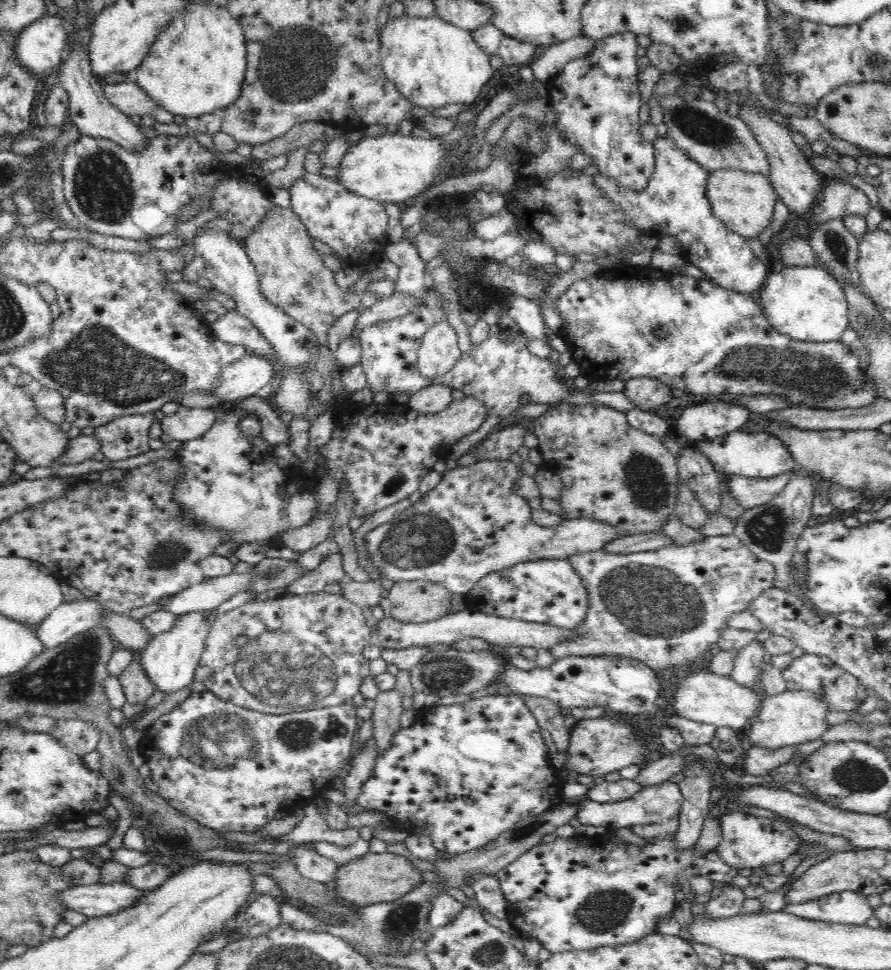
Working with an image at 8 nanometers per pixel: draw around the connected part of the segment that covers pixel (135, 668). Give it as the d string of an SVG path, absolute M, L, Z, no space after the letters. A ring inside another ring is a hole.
M134 660L119 678L124 696L128 704L143 704L152 696L155 686L150 683L150 679L142 669L142 663Z

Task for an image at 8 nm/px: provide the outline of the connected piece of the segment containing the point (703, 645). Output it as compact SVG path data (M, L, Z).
M734 534L723 536L710 536L706 537L704 541L700 543L691 543L678 547L670 545L659 550L649 552L638 552L635 554L618 555L606 553L604 550L596 550L591 552L584 552L568 559L570 565L574 568L574 571L586 582L587 592L590 596L590 609L588 615L578 626L572 628L574 634L566 640L566 642L560 642L552 648L548 648L554 659L560 660L565 656L591 656L591 655L622 655L630 658L634 658L643 664L646 664L649 668L652 668L655 672L660 671L664 673L664 681L667 684L667 688L673 691L673 686L678 682L678 678L675 677L675 669L678 667L689 666L692 663L696 663L704 658L704 654L710 650L712 644L718 642L723 630L728 628L727 620L738 612L746 612L750 610L750 604L764 592L773 588L773 584L776 579L775 567L770 562L761 560L756 554L753 554L748 547L746 547Z

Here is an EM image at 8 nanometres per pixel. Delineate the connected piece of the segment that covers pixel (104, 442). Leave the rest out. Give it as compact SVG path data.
M154 412L121 416L97 426L92 435L100 439L100 450L105 459L124 460L150 450L148 432L154 420Z

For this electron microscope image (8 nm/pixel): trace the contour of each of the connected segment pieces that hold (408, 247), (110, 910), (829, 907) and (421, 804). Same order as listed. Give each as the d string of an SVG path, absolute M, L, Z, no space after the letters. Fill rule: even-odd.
M415 228L404 230L403 239L398 243L389 242L383 249L396 266L399 266L399 276L395 281L396 291L414 295L425 288L429 278L424 275L424 261L420 257L415 237Z
M128 883L76 885L58 892L66 910L75 910L88 917L106 916L130 908L142 900L146 891Z
M839 891L838 894L808 900L807 903L788 905L783 911L808 920L865 925L873 914L873 908L869 906L866 897L861 892Z
M483 693L478 698L472 698L464 704L453 704L450 706L433 706L418 712L414 723L408 728L400 728L392 738L390 748L375 760L375 767L362 785L362 790L358 794L356 801L358 807L363 811L375 810L386 814L395 828L408 831L411 835L428 835L433 845L442 853L450 855L462 854L471 850L476 850L492 842L497 836L512 828L514 824L530 816L539 816L548 809L554 809L563 802L562 788L564 781L558 770L549 762L548 747L540 733L540 725L532 712L528 710L528 705L523 697L518 695L485 695Z

